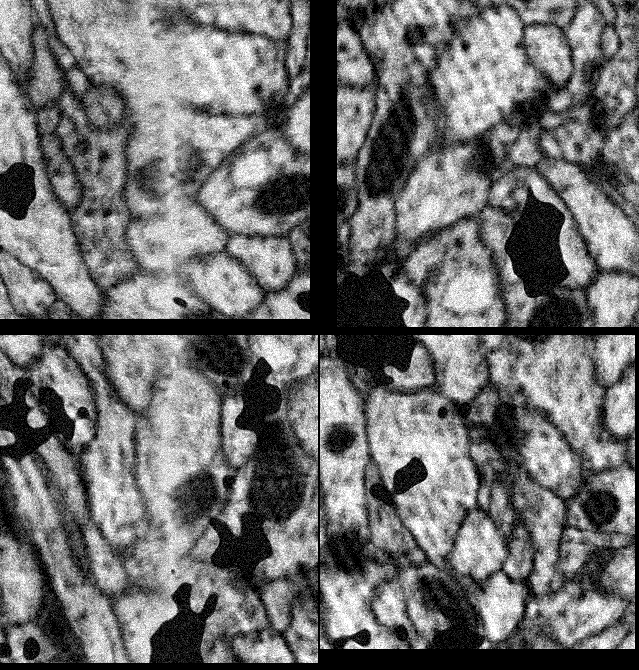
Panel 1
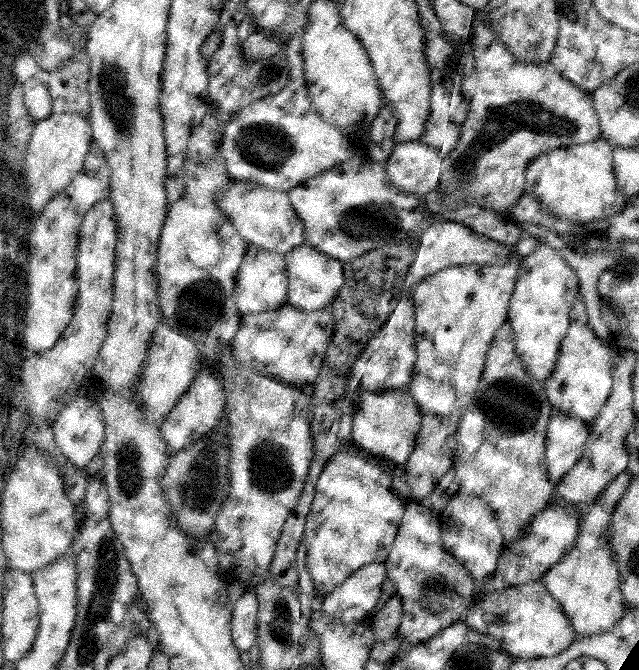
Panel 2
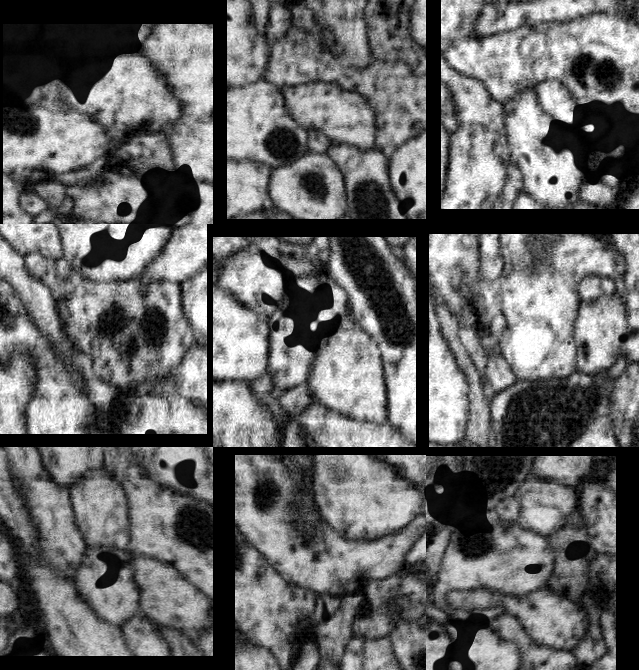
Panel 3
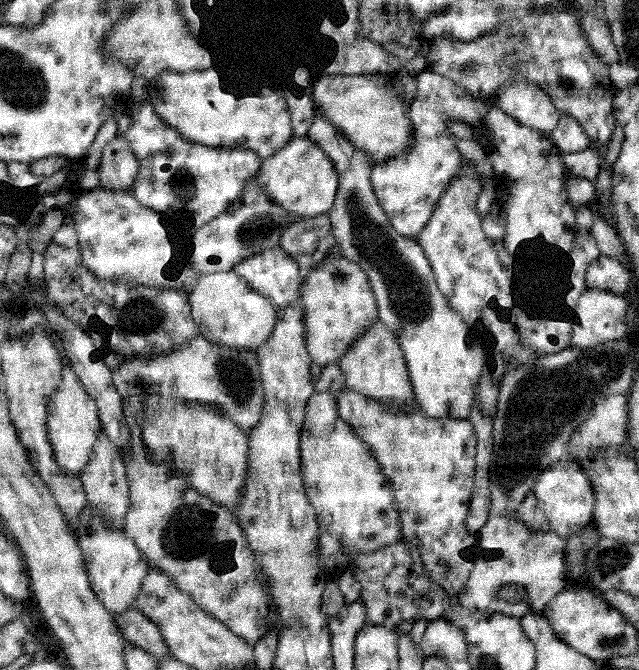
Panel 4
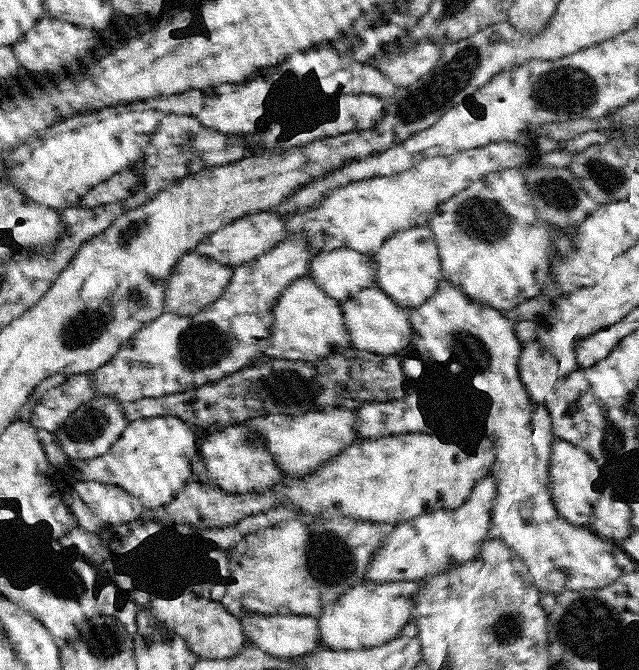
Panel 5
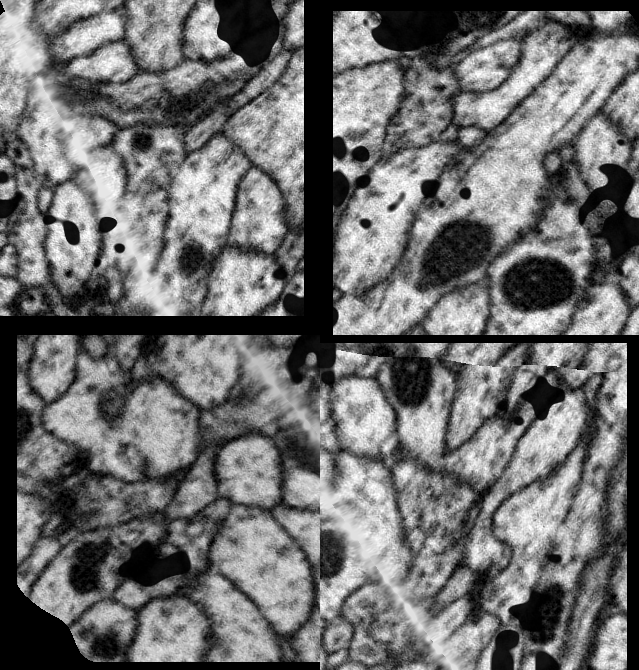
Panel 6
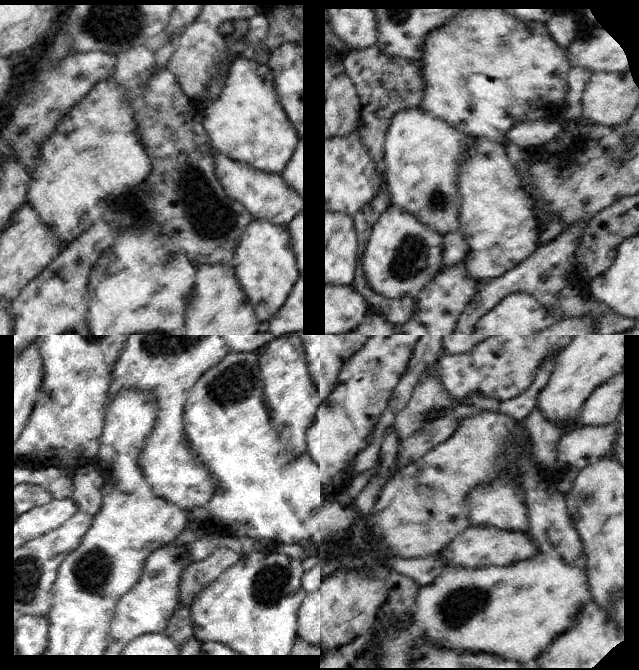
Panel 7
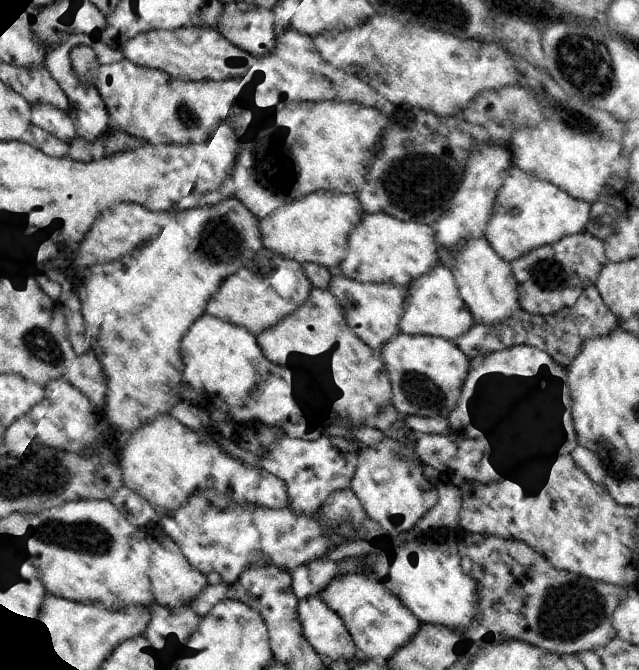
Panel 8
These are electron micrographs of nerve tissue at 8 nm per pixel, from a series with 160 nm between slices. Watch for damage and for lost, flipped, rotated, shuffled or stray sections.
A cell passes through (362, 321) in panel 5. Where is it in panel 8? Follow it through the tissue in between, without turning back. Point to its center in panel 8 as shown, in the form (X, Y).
(434, 306)

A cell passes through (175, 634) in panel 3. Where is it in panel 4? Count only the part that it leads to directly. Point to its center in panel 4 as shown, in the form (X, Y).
(138, 629)

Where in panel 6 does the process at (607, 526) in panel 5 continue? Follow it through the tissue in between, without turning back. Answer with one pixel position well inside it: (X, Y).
(52, 368)

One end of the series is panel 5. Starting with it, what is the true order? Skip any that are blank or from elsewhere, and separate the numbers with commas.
5, 2, 1, 6, 4, 3, 7, 8

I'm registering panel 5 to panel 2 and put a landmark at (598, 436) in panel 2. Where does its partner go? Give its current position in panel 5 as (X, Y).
(321, 657)

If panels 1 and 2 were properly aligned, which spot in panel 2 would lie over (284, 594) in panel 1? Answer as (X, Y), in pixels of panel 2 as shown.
(163, 588)

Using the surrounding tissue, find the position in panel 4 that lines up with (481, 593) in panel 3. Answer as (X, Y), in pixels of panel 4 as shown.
(506, 595)

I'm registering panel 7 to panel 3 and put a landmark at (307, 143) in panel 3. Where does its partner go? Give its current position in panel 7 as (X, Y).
(460, 220)

